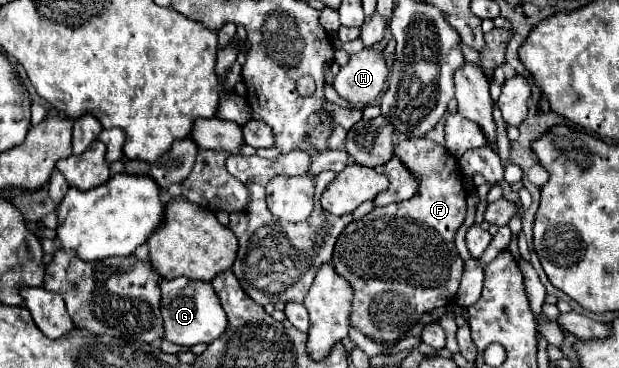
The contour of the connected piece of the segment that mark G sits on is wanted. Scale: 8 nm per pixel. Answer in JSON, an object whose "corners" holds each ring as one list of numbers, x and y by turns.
{"corners":[[177,277,177,279,161,279,159,287,161,287,161,319,167,341,177,345,211,343,225,331,227,317,211,283]]}

